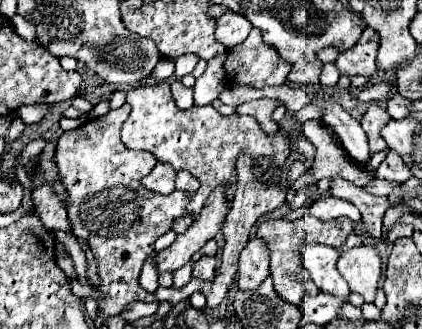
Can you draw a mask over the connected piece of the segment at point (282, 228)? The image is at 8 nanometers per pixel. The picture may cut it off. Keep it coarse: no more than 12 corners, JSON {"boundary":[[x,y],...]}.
{"boundary":[[314,215],[266,219],[256,235],[270,251],[274,291],[292,305],[305,296],[302,245],[342,245],[354,221]]}

